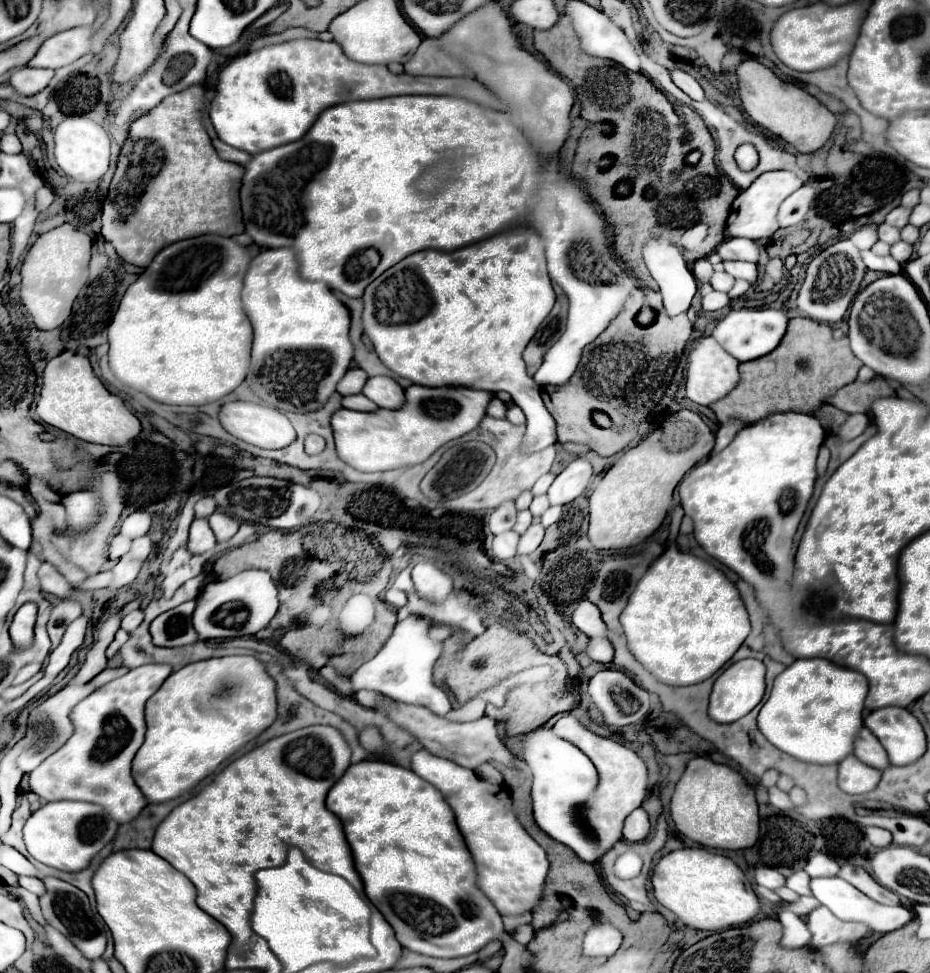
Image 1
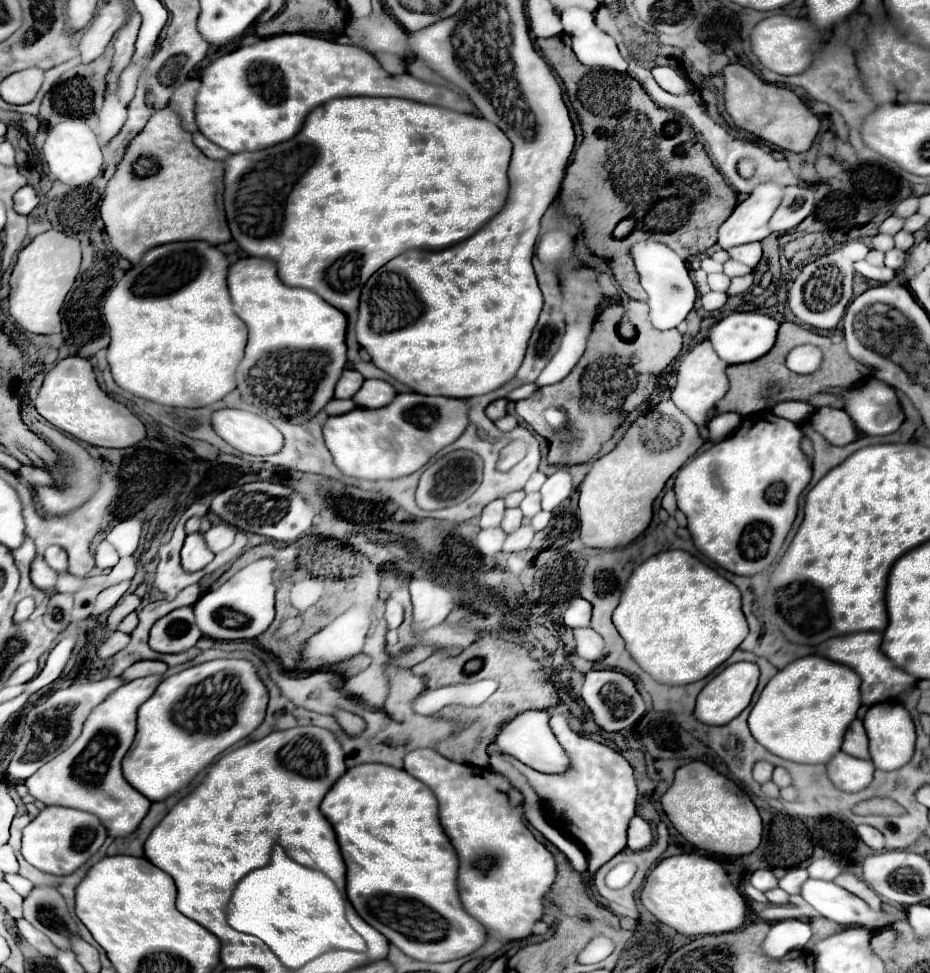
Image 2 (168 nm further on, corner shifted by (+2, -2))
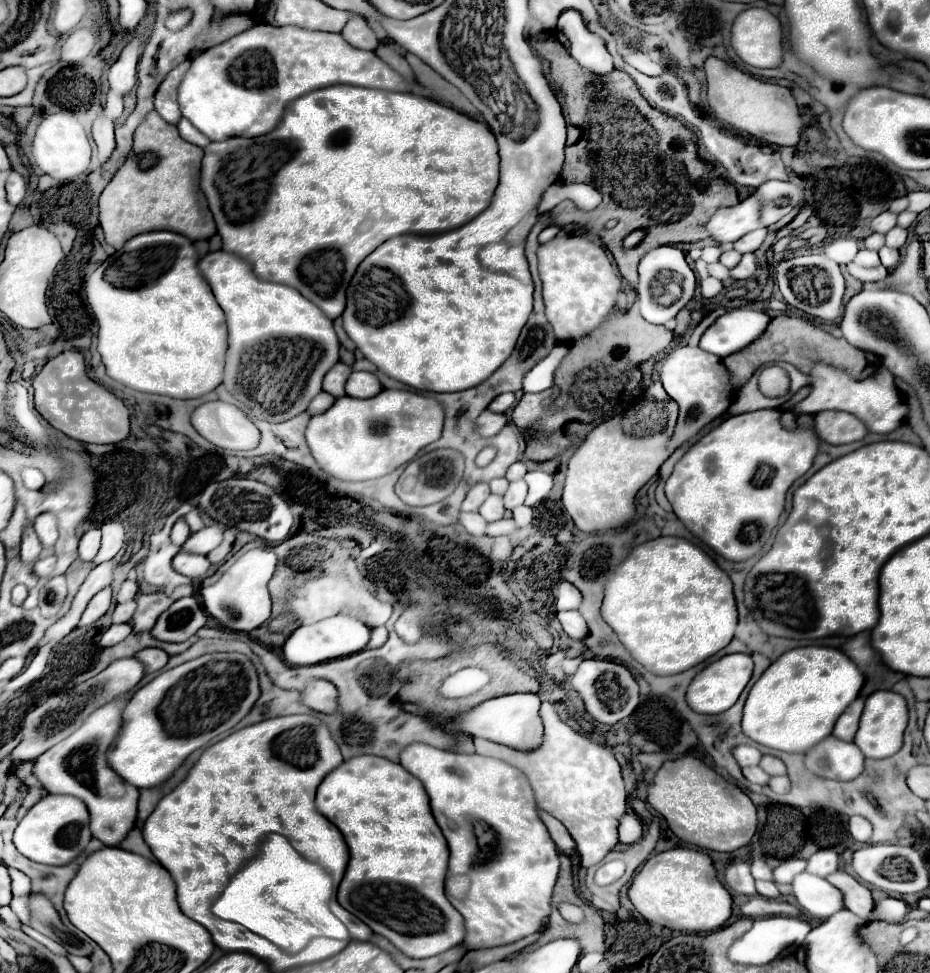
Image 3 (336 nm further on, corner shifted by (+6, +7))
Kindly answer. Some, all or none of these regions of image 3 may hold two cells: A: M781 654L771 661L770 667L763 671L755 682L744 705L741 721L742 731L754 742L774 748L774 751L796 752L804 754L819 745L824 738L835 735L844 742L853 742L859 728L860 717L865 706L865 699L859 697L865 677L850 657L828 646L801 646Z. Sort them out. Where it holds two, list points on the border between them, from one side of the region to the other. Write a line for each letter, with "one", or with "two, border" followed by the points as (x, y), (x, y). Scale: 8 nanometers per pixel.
A: two, border (859, 697), (836, 719), (832, 727), (832, 734)

